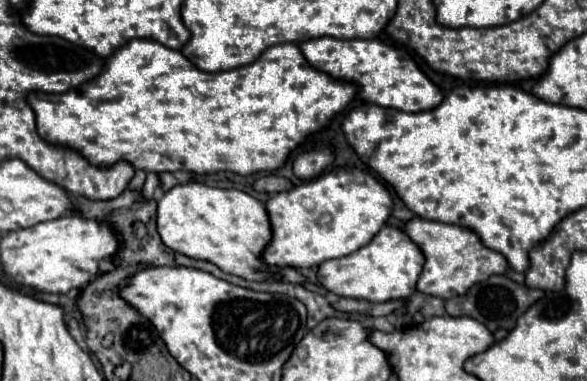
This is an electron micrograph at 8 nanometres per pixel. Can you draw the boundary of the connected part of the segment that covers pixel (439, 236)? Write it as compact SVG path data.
M414 218L406 224L404 232L422 248L426 256L426 264L418 280L418 290L424 294L448 300L462 296L468 286L484 282L484 278L490 278L492 274L504 274L508 270L508 260L500 252L486 248L480 236L470 228Z

